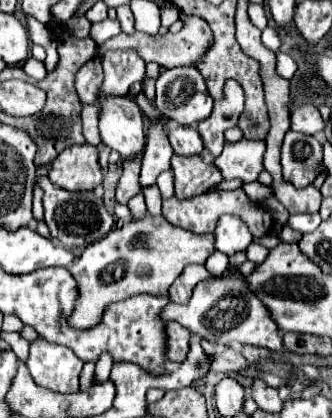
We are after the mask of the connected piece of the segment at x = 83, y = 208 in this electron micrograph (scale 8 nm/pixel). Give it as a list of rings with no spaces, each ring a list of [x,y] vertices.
[[[46,175],[38,177],[38,185],[44,191],[44,197],[42,197],[44,221],[52,233],[52,239],[56,239],[60,245],[88,247],[88,245],[104,239],[104,235],[108,235],[108,231],[112,231],[114,217],[106,209],[104,201],[100,197],[96,197],[92,191],[78,191],[78,193],[66,191],[62,187],[56,187]]]

